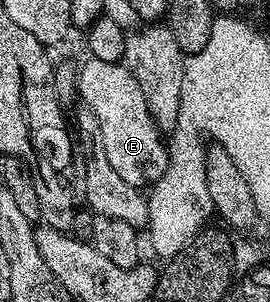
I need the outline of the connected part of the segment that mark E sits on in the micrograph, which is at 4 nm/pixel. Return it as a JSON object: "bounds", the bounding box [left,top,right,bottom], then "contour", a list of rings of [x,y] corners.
{"bounds":[76,58,170,188],"contour":[[[95,58],[86,60],[76,74],[76,94],[81,105],[87,106],[96,120],[100,120],[104,152],[108,152],[108,164],[116,168],[120,180],[128,180],[130,186],[146,188],[164,176],[170,163],[170,151],[163,131],[152,120],[148,100],[144,100],[140,84],[136,84],[125,65]]]}

